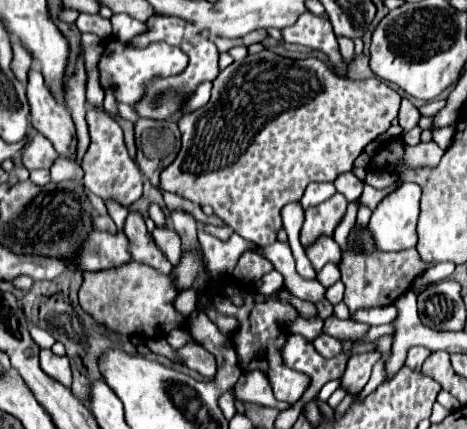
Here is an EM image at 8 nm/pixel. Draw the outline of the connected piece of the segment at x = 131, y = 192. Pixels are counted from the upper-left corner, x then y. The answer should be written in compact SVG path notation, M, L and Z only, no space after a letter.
M90 110L86 114L86 121L90 135L90 146L86 152L86 158L82 160L84 168L84 186L100 196L102 200L116 200L122 206L130 206L142 196L142 172L130 158L126 146L124 146L124 136L122 128L104 112Z

